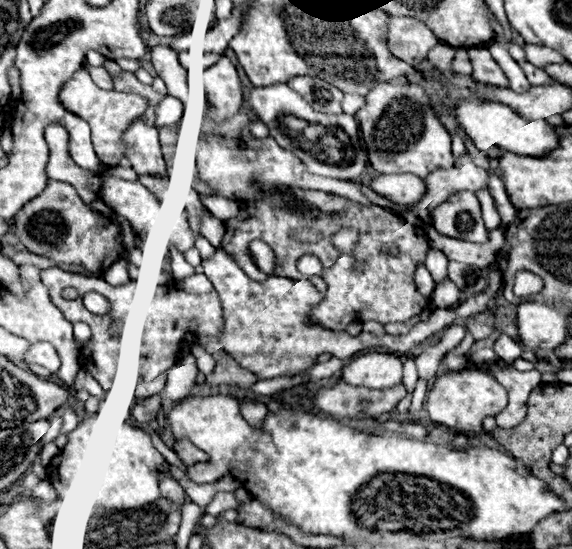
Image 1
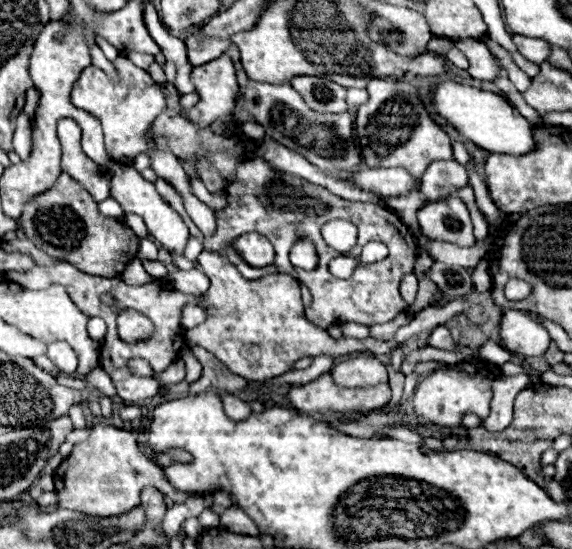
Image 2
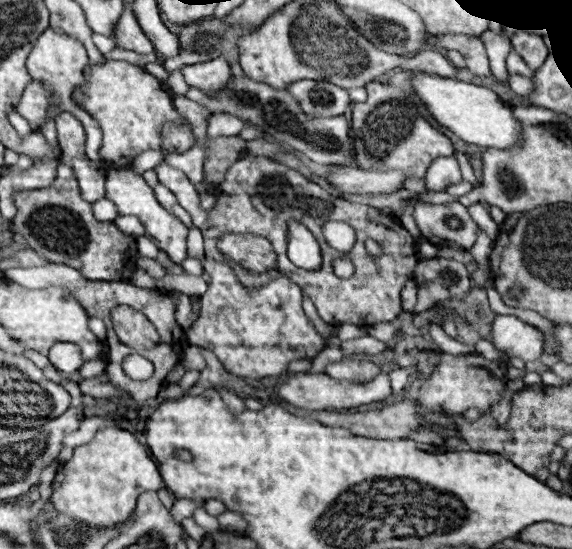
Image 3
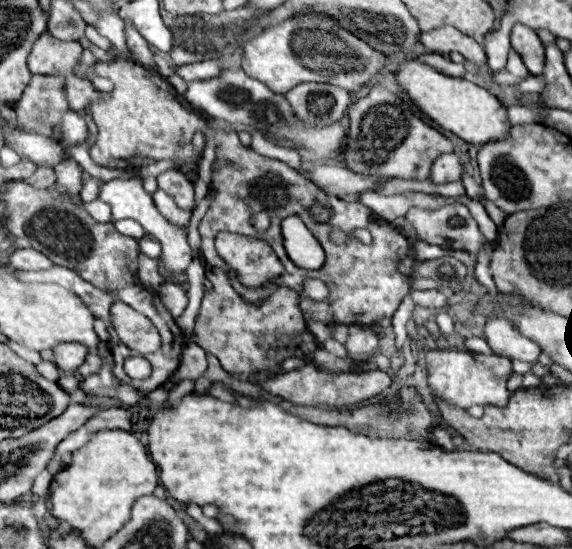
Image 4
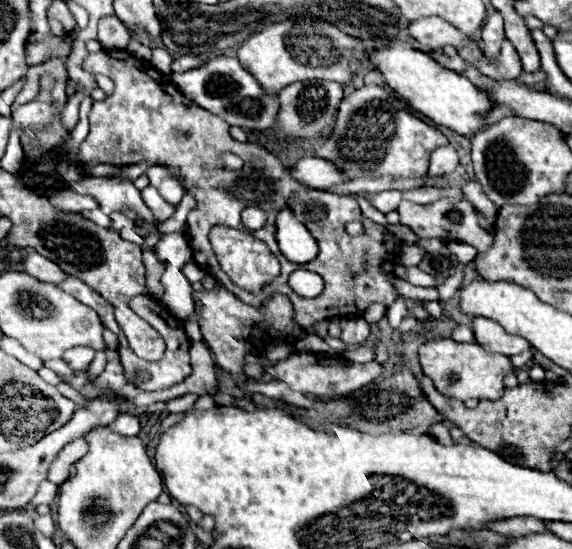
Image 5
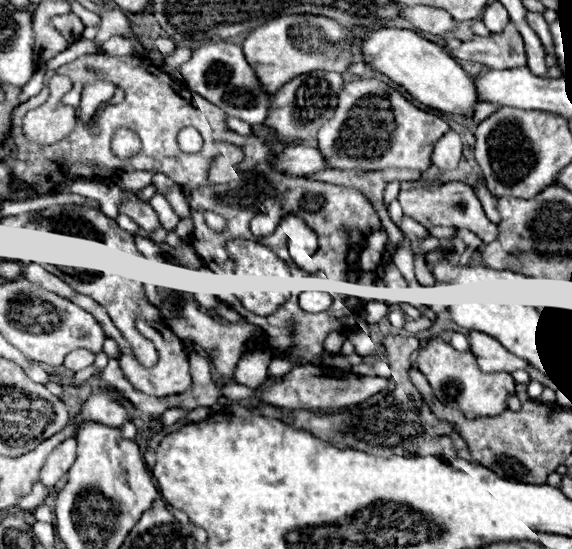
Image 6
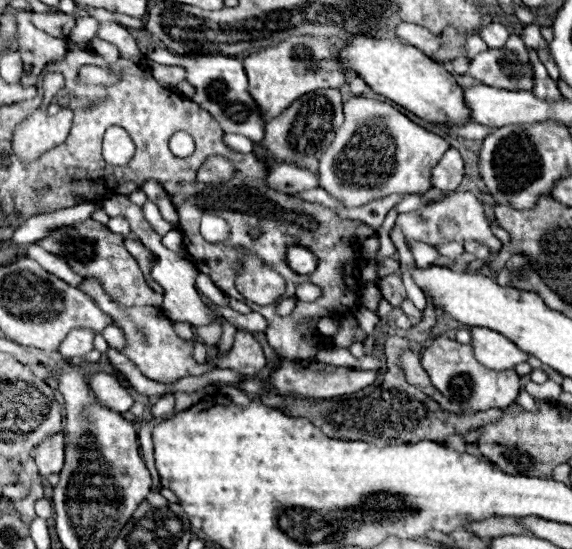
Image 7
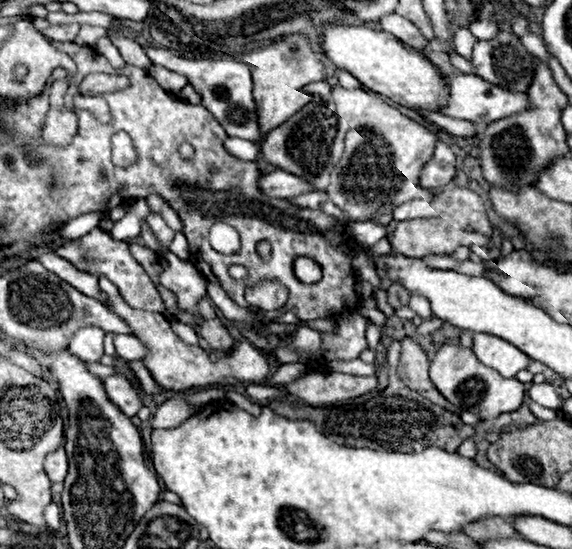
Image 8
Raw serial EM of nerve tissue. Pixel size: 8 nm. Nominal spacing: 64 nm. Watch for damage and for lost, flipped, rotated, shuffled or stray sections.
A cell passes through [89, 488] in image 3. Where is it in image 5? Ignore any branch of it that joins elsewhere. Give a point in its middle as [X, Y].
[115, 481]

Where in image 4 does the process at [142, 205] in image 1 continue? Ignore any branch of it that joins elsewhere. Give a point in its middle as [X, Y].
[129, 201]

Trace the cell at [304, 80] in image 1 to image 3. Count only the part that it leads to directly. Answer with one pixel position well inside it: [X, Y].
[321, 99]

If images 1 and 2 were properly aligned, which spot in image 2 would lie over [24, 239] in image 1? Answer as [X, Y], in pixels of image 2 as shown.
[39, 237]

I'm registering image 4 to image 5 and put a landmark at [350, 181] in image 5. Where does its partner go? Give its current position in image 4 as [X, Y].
[356, 188]

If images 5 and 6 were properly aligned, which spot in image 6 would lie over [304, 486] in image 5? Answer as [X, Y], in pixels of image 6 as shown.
[301, 495]

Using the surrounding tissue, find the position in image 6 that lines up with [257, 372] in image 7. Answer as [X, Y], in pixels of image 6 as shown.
[261, 386]

